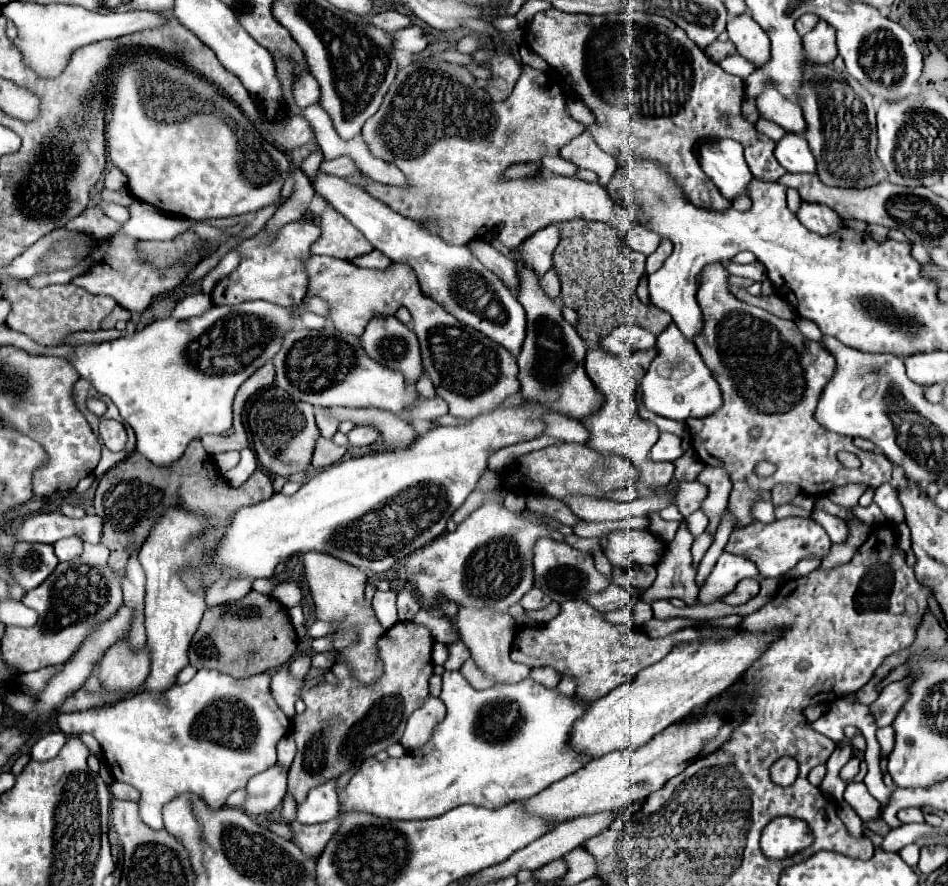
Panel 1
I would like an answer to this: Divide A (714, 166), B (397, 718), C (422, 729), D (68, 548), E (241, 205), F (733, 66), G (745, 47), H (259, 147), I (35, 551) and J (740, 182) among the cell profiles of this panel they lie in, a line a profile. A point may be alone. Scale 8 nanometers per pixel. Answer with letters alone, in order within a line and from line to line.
A J
B
C
D
E H
F
G
I

